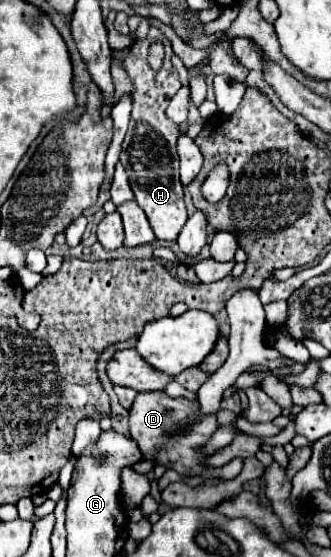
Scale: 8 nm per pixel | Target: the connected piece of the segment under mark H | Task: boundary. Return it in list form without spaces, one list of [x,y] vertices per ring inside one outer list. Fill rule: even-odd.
[[[151,26],[149,36],[145,36],[143,40],[135,40],[127,58],[123,60],[123,66],[135,84],[135,94],[133,94],[133,114],[131,114],[129,130],[127,130],[123,152],[121,152],[121,162],[131,180],[131,188],[135,192],[137,204],[145,210],[155,236],[159,240],[169,240],[169,242],[177,240],[181,228],[187,222],[183,186],[179,182],[179,158],[175,154],[179,132],[177,132],[177,124],[169,120],[165,114],[165,108],[169,106],[171,98],[181,88],[179,74],[171,64],[171,56],[173,56],[173,50],[171,50],[169,38],[157,26]],[[151,38],[161,38],[165,44],[167,58],[165,58],[161,72],[153,72],[147,64],[147,52],[149,52]],[[149,142],[151,146],[147,146]]]

